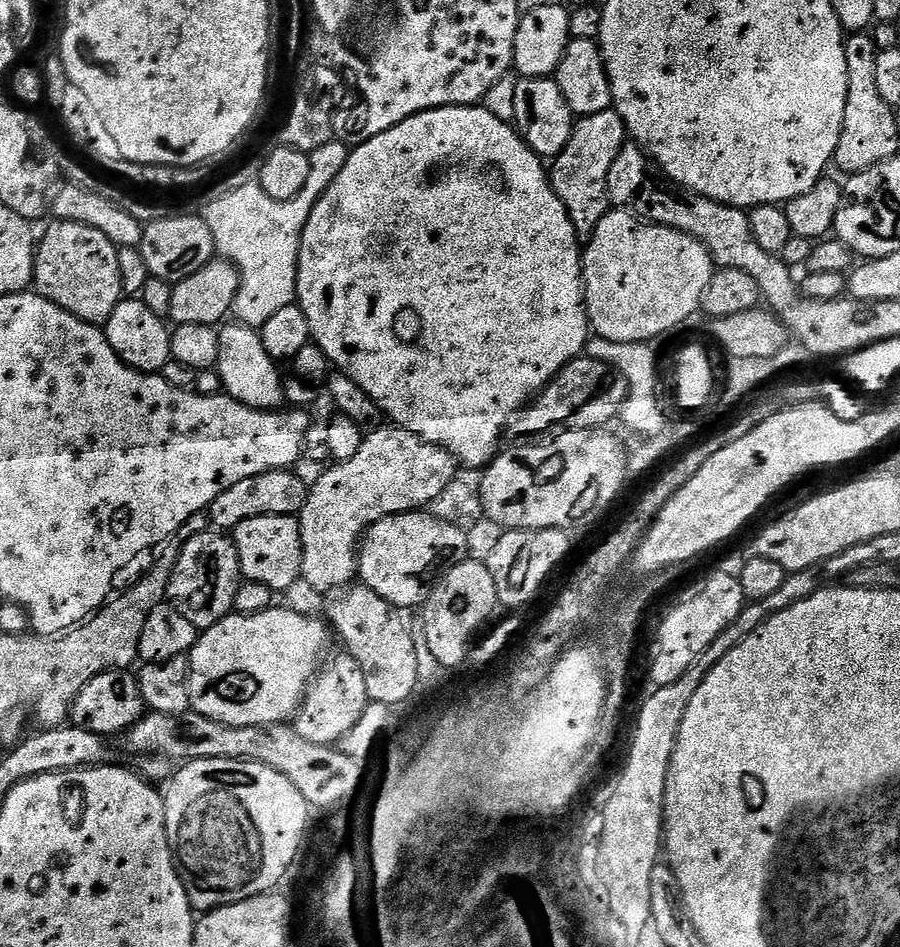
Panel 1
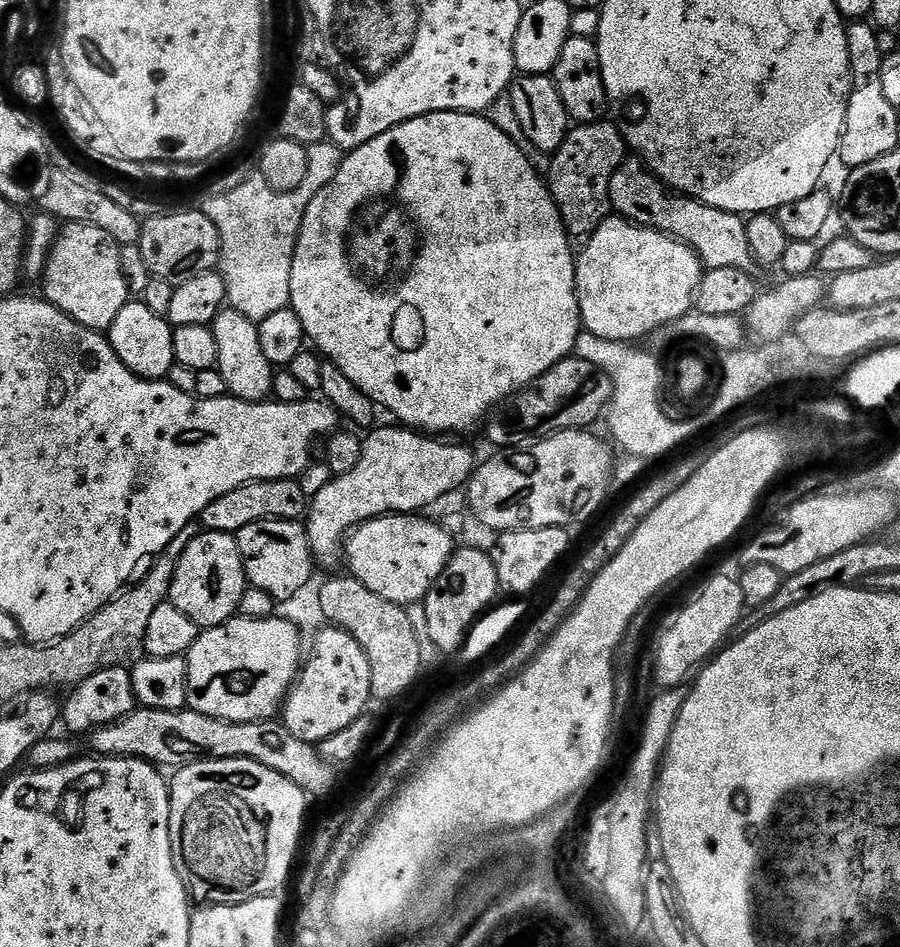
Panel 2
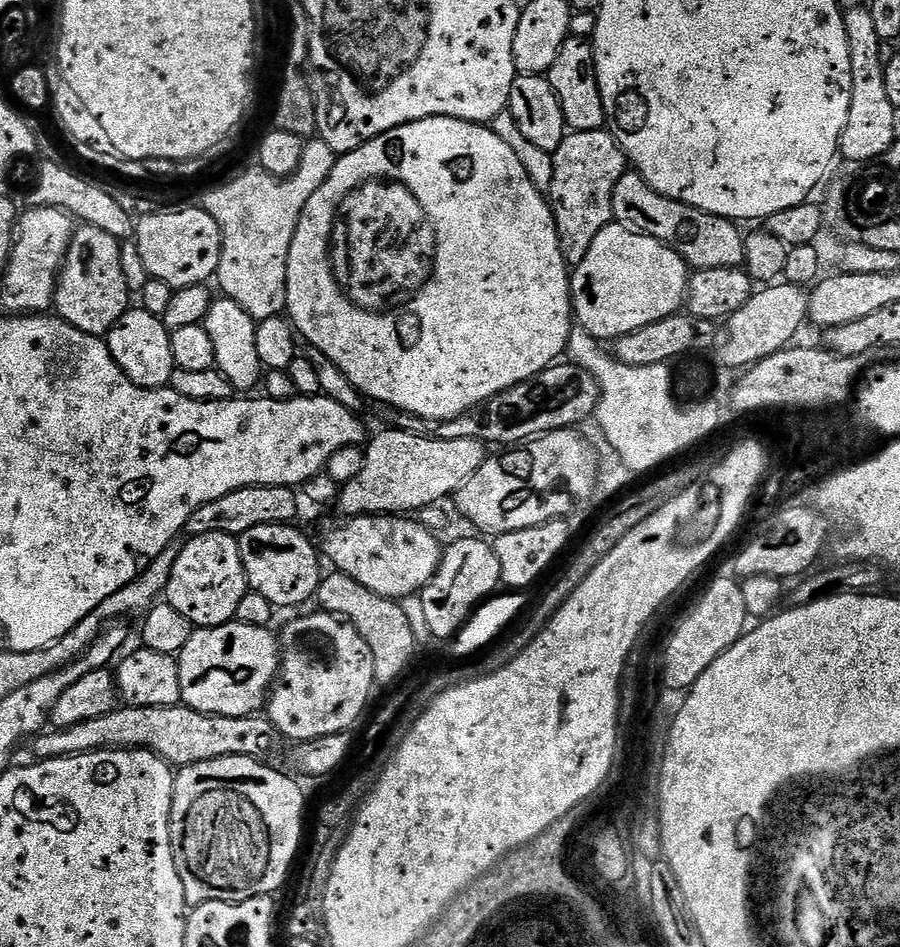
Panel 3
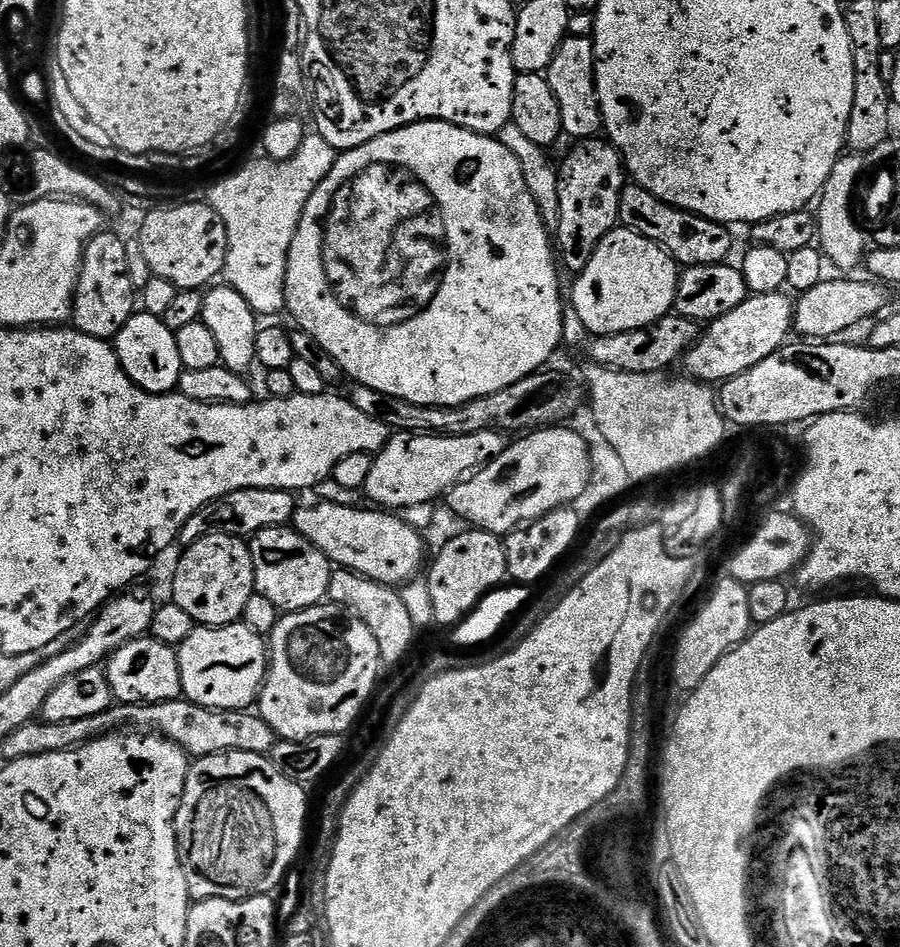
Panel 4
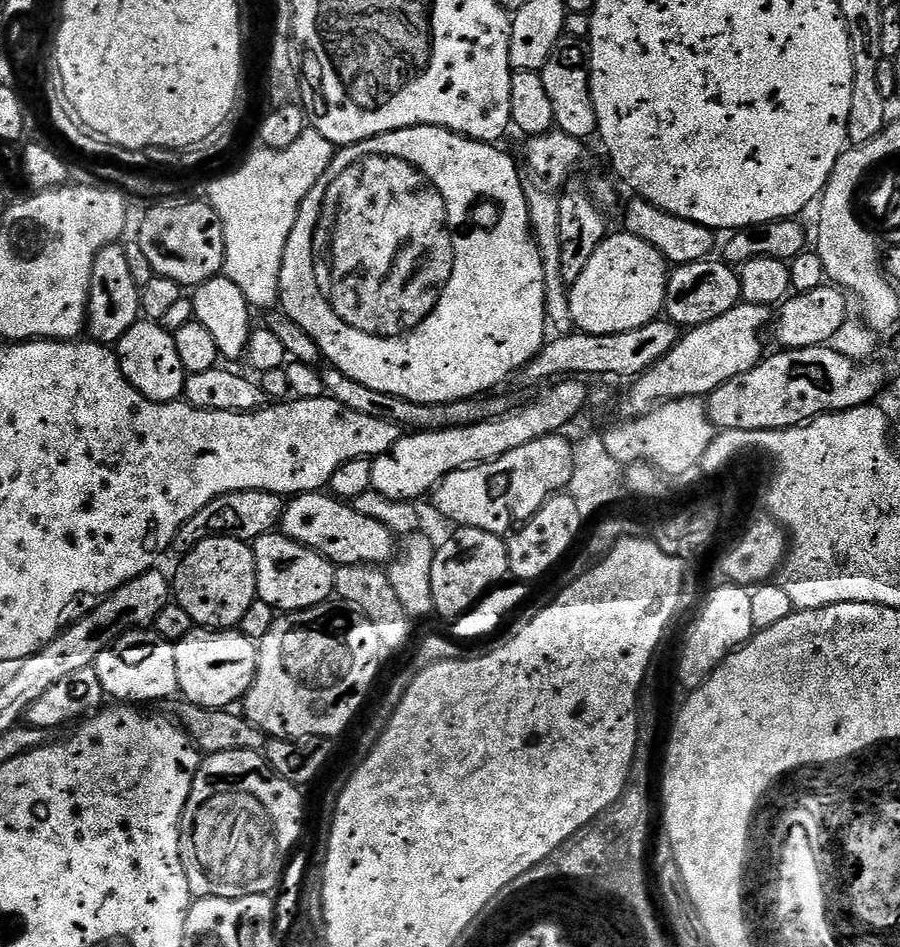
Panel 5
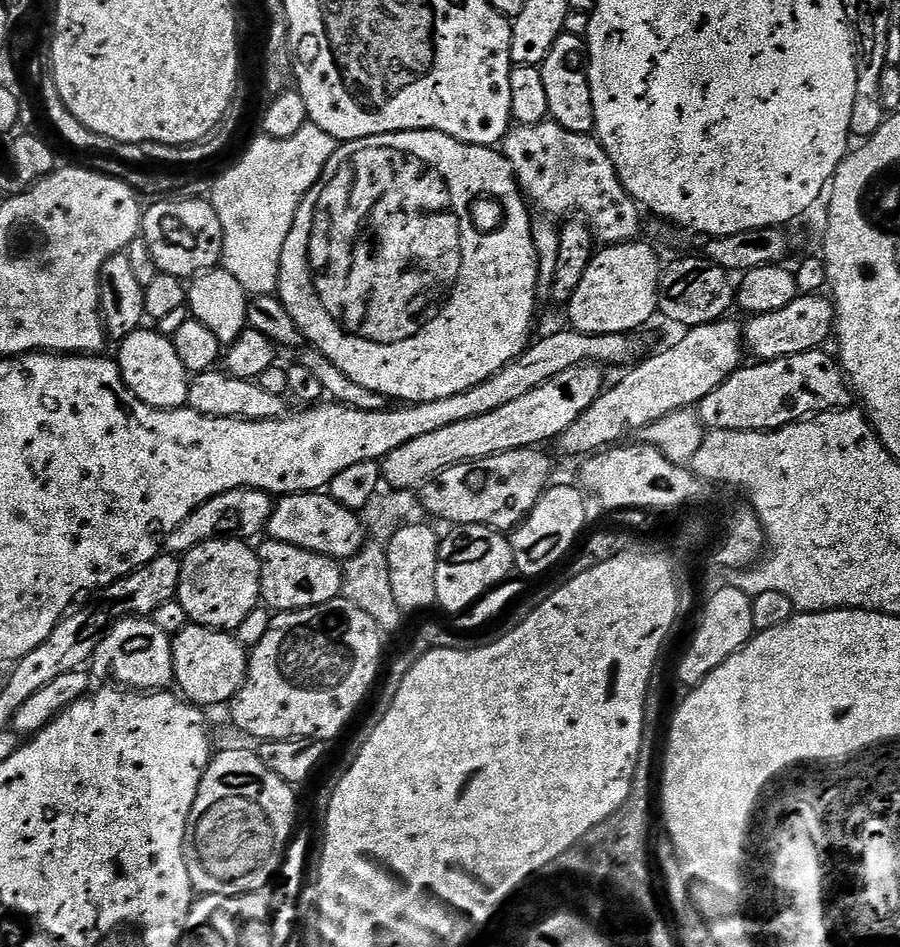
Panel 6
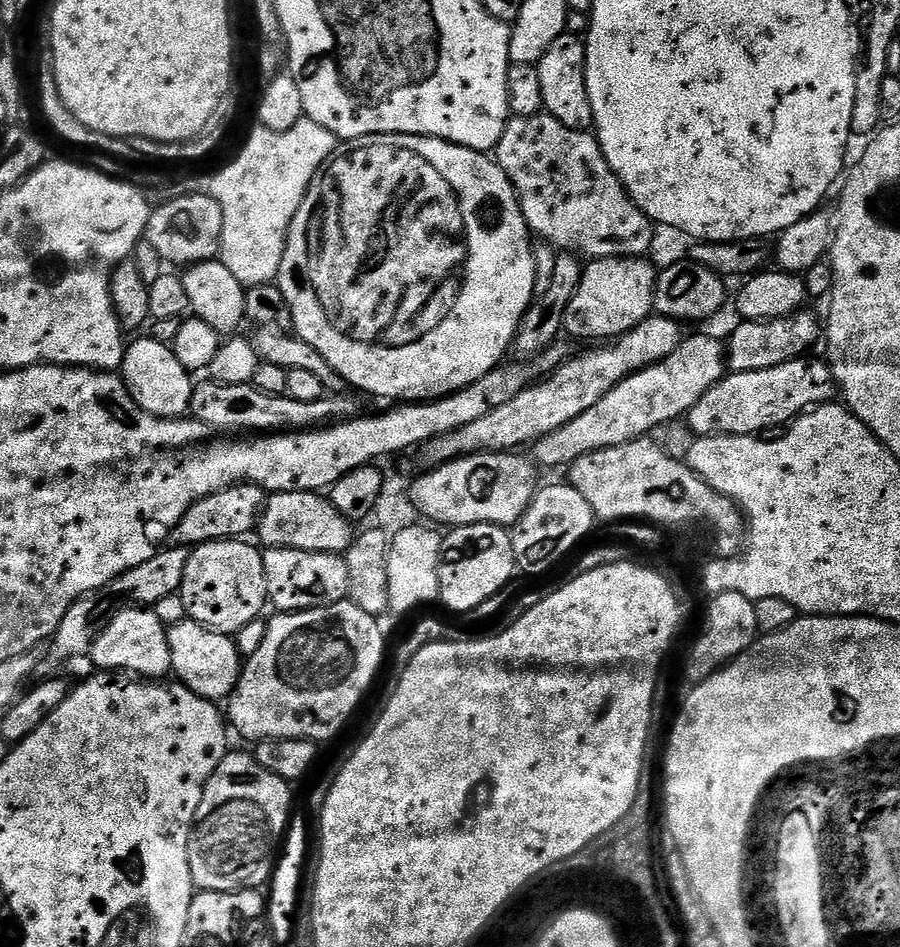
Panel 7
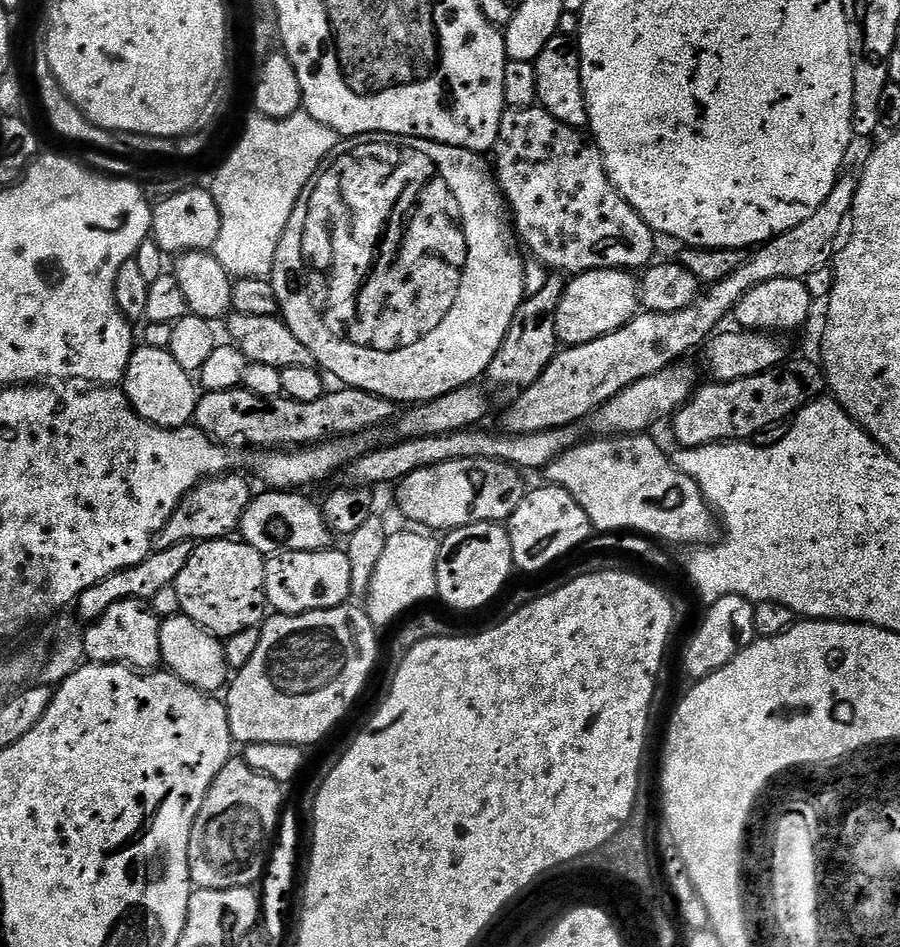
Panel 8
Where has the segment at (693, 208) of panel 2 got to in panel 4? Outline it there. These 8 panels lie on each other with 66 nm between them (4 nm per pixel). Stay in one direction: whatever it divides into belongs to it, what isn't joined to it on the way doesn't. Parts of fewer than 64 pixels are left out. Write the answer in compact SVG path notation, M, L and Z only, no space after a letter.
M634 182L625 183L618 202L618 210L620 224L623 227L642 234L642 238L650 238L650 242L669 252L677 265L693 268L723 264L729 259L728 251L732 248L732 236L725 225L670 206L654 198L654 194L650 194L645 188L639 188Z

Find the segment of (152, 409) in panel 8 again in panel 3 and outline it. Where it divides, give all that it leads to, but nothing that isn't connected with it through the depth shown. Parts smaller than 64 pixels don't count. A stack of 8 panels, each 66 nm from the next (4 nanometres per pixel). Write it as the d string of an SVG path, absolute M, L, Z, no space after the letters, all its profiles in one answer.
M132 306L122 314L122 318L118 318L116 325L108 331L106 339L114 362L122 366L130 382L143 388L167 388L177 369L174 350L170 350L171 337L172 333L161 317L150 314L142 306Z

